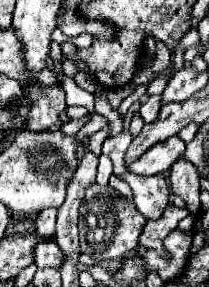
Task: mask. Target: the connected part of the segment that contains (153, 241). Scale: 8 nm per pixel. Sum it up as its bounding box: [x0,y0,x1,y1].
[140,203,190,255]

